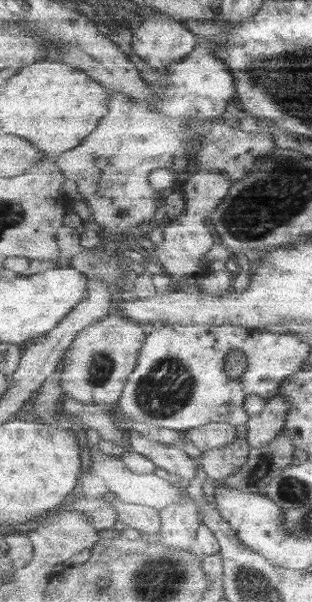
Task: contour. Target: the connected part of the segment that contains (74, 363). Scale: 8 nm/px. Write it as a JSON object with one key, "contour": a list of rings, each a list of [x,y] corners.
{"contour":[[[115,312],[86,327],[63,359],[62,388],[72,399],[82,403],[103,404],[116,408],[130,377],[136,371],[148,335],[142,325]]]}

